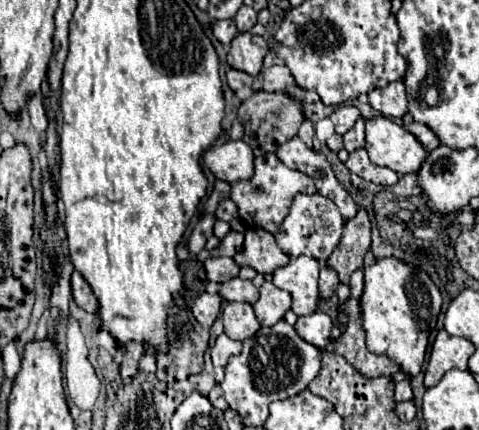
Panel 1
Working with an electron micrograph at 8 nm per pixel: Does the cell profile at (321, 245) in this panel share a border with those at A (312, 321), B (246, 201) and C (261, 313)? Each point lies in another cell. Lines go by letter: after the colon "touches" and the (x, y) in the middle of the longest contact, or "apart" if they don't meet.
A: apart
B: touches (290, 207)
C: apart

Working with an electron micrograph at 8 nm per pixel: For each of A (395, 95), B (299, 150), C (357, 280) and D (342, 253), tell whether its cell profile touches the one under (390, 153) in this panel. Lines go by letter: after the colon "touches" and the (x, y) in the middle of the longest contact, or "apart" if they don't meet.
A: touches (390, 117)
B: apart
C: apart
D: apart

